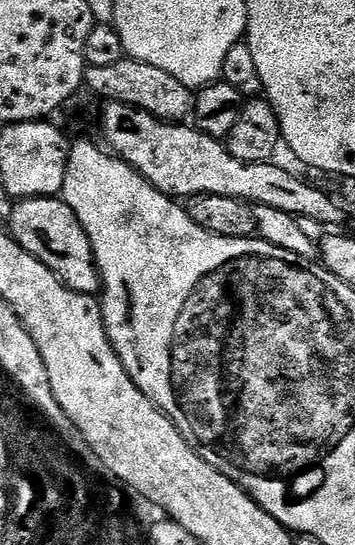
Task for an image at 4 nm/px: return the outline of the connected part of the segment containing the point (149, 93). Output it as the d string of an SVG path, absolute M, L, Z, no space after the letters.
M125 59L110 67L89 65L84 70L84 85L104 101L133 105L136 109L146 111L163 121L184 123L193 116L193 90L178 83L178 79L174 79L172 75L166 75L166 71L158 71L158 67L150 67L150 63Z

